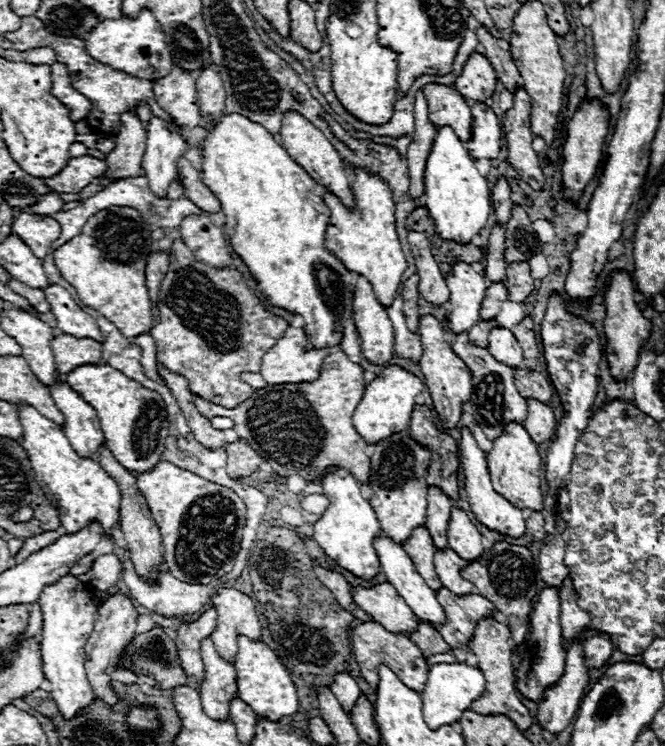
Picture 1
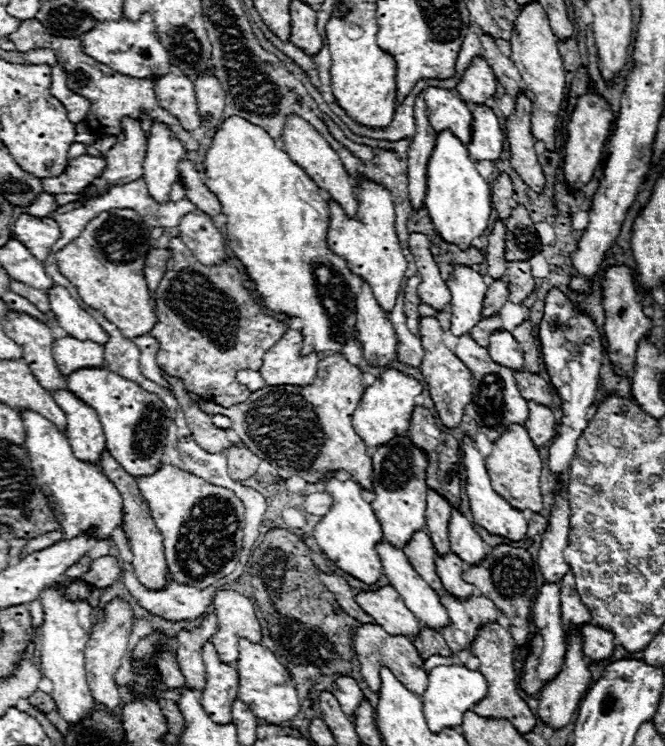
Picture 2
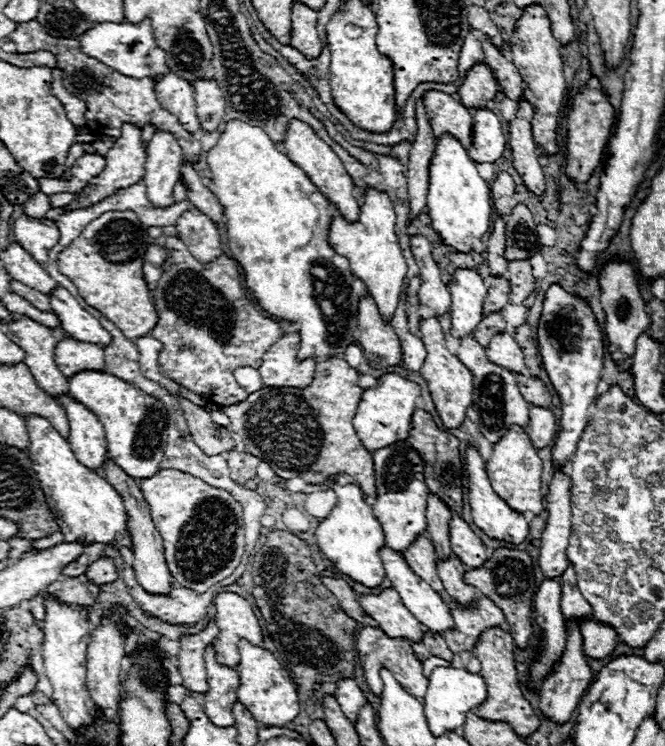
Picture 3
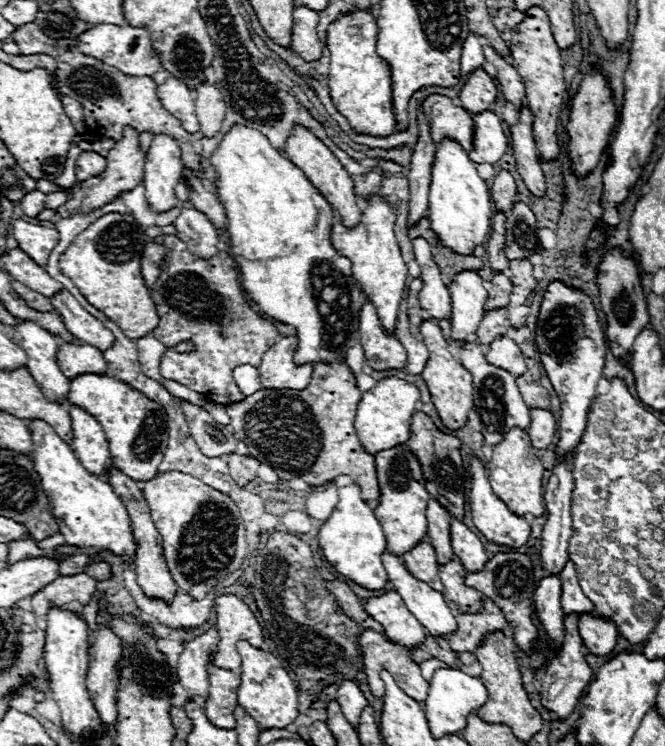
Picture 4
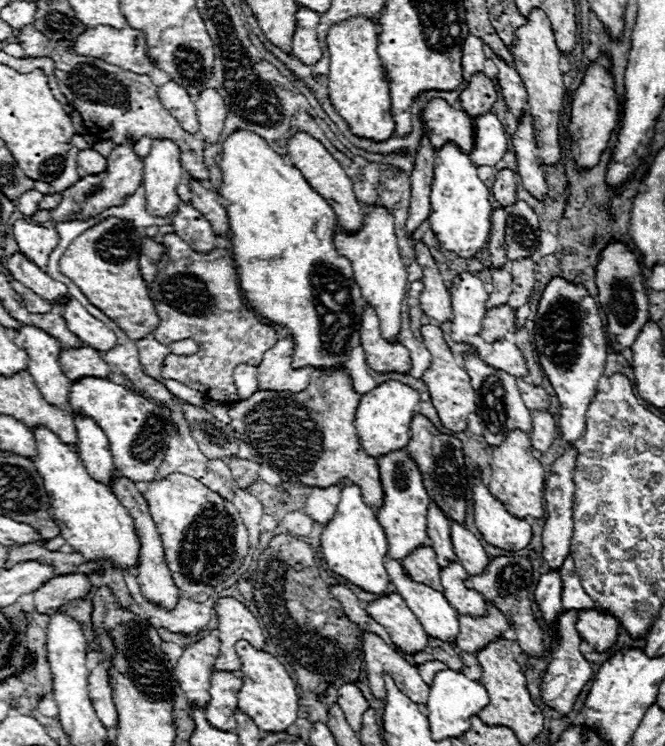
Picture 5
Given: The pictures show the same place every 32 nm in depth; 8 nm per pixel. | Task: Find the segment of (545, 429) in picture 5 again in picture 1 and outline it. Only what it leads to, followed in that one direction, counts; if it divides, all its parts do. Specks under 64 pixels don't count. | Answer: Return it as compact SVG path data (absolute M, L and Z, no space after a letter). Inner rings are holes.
M530 398L528 400L528 416L522 422L522 426L530 432L530 438L536 444L542 444L546 440L550 440L556 432L556 418L550 406Z

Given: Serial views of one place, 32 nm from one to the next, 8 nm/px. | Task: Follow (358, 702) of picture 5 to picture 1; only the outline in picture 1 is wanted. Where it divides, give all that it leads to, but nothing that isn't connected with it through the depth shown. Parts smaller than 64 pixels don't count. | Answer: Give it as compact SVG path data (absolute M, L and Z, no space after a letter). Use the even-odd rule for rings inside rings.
M336 674L332 682L332 692L334 696L338 696L338 702L342 704L342 708L346 708L346 712L352 712L354 704L358 702L358 696L362 694L356 680L348 674Z

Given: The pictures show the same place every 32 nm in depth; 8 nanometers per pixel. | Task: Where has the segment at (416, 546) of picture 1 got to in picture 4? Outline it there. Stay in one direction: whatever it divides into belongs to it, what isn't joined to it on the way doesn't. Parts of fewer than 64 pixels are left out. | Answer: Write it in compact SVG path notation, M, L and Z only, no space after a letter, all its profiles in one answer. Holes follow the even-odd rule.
M420 542L420 544L414 546L410 552L406 552L402 560L404 560L404 564L406 564L406 570L408 570L414 578L418 578L418 580L430 584L434 590L442 592L444 586L442 586L440 576L438 576L436 552L434 552L434 548L432 548L430 544Z

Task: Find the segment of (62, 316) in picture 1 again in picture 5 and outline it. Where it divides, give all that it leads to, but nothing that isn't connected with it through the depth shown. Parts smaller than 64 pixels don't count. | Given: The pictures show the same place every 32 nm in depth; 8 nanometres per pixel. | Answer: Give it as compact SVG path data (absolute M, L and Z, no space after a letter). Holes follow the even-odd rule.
M70 298L60 308L62 308L62 316L64 316L70 332L74 332L84 344L90 344L92 348L98 348L100 352L114 348L116 334L104 322L90 316L78 300Z

